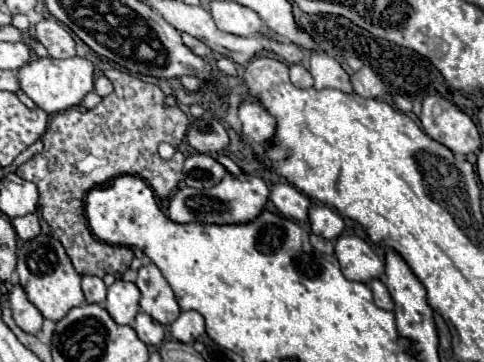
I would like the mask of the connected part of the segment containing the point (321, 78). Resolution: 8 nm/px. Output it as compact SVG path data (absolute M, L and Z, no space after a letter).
M314 52L310 58L310 74L314 78L314 88L338 88L342 92L352 92L348 74L342 66L324 52Z

